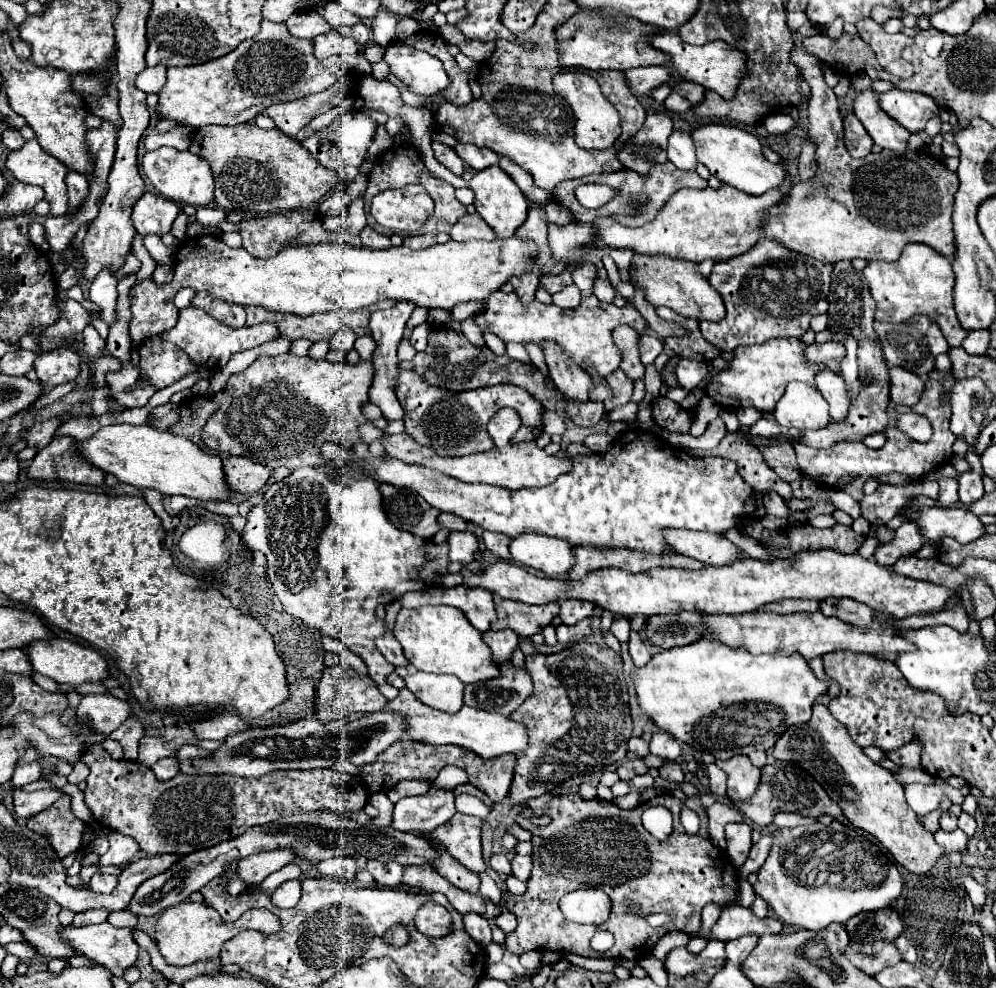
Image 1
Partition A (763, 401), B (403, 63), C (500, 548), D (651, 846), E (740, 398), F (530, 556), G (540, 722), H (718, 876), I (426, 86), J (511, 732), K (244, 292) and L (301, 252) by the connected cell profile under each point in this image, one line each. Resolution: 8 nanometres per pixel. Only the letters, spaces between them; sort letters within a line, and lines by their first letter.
A E
B I
C
D H
F
G
J
K L

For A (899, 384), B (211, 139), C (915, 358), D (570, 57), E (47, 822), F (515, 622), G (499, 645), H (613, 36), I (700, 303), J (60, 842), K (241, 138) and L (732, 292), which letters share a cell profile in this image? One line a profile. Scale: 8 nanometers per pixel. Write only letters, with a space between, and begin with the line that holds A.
A
B K
C
D H
E J
F
G
I
L

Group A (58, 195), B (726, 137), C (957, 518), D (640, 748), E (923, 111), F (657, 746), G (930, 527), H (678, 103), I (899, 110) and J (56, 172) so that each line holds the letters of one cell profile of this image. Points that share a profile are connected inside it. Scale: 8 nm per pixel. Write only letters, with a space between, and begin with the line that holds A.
A J
B
C G
D
E I
F
H

